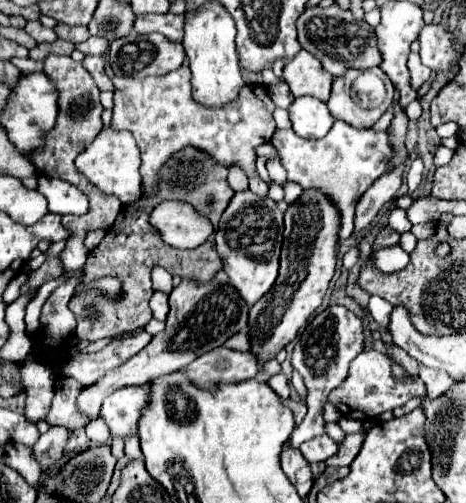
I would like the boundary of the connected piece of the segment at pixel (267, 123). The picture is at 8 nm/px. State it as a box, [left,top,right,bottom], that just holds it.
[113,66,275,194]

